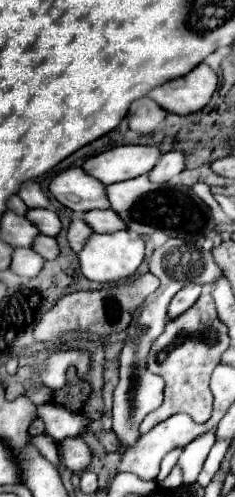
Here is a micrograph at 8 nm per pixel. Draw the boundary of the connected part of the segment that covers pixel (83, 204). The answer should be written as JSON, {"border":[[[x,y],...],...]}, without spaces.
{"border":[[[67,168],[49,182],[49,192],[57,202],[75,212],[87,212],[93,208],[109,208],[105,200],[105,186],[93,176],[81,172],[81,168]]]}

